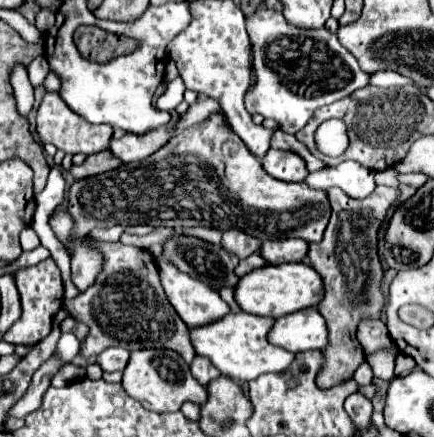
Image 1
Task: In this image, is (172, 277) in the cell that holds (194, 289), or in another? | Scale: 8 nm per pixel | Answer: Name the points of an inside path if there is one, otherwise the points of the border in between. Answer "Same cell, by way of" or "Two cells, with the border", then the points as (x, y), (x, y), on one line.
Same cell, by way of (183, 281)

